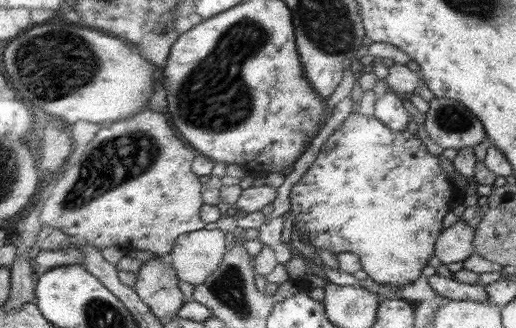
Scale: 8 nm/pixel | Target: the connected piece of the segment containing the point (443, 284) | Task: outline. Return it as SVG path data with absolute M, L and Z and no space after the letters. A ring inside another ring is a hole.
M432 274L432 276L428 276L428 285L436 296L445 301L472 300L472 302L487 302L486 291L480 283L471 285L454 278L440 276L440 274Z

